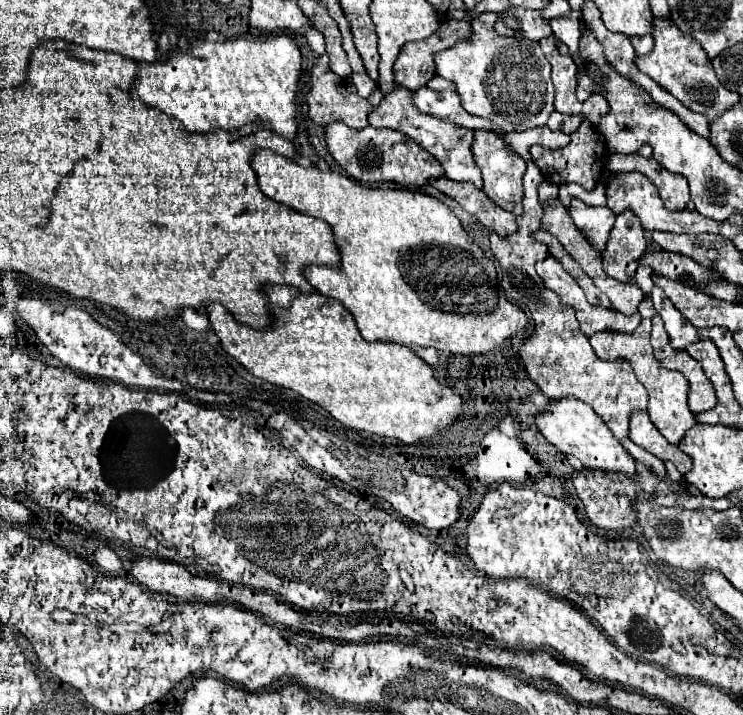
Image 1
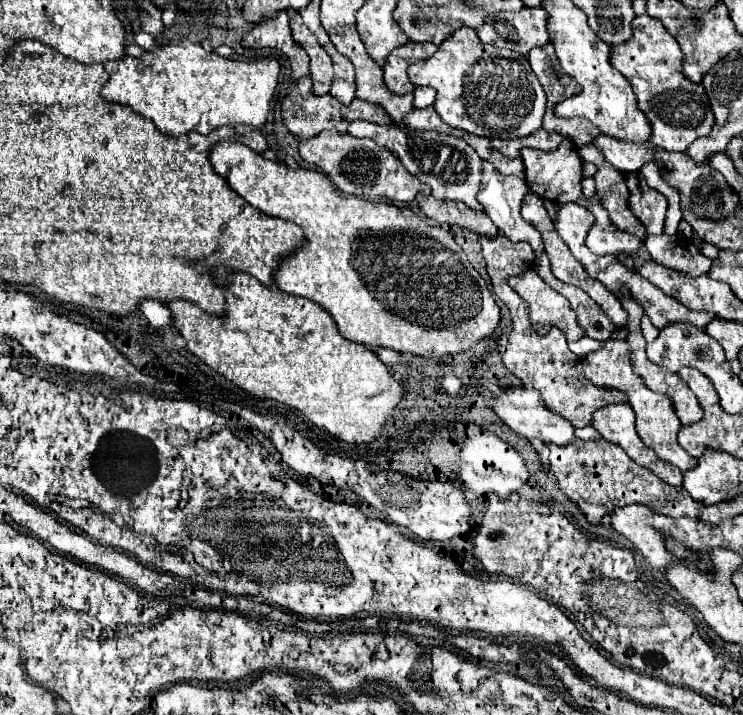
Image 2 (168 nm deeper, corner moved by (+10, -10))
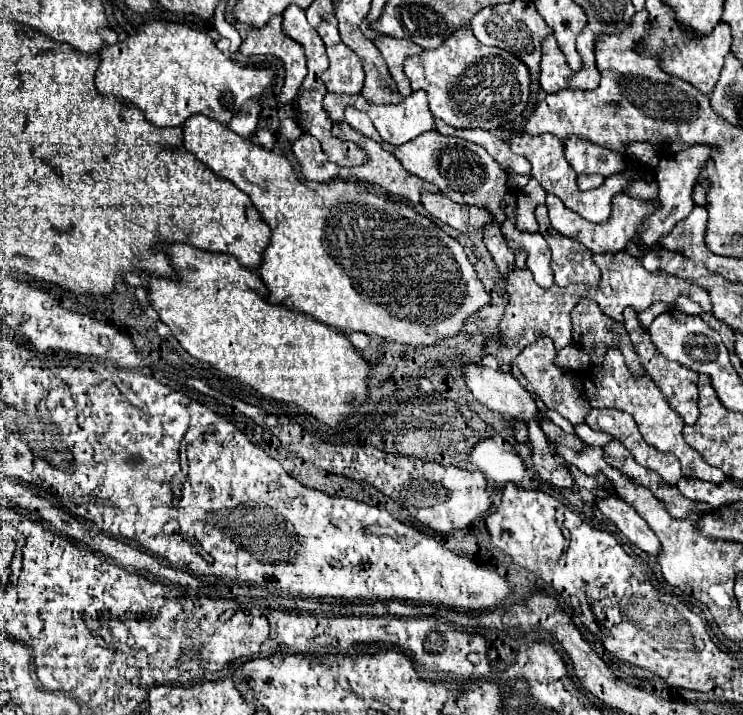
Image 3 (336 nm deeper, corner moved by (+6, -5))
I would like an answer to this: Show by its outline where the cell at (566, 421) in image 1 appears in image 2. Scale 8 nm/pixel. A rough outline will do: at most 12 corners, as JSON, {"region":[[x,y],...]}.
{"region":[[506,387],[486,401],[524,439],[566,445],[574,427],[540,393]]}

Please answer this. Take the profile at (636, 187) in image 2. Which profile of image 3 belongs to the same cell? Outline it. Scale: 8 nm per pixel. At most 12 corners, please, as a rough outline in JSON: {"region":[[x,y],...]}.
{"region":[[548,194],[552,228],[592,254],[624,250],[660,202],[616,194],[606,224]]}

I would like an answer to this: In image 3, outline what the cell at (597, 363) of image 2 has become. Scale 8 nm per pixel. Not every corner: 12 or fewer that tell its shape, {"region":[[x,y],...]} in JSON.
{"region":[[616,346],[588,370],[592,408],[634,416],[644,440],[680,460],[686,478],[722,482],[682,440],[684,420]]}

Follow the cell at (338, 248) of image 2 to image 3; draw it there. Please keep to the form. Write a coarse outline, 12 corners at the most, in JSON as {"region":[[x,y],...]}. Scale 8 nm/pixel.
{"region":[[204,116],[184,148],[246,192],[268,302],[408,346],[490,304],[404,202]]}

